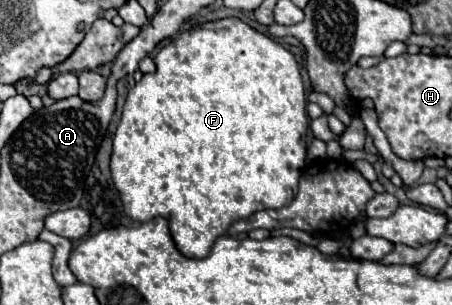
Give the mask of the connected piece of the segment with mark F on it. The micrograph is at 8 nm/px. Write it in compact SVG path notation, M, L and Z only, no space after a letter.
M223 18L215 22L205 22L201 26L195 26L187 32L181 32L175 40L163 46L155 56L155 74L143 74L143 78L131 88L127 94L123 116L117 126L117 132L113 136L113 152L111 152L111 176L113 184L121 196L123 210L129 218L137 222L147 222L153 216L163 216L169 220L169 232L173 236L173 242L181 254L187 258L205 258L213 246L213 242L227 232L227 228L241 220L251 216L257 210L265 208L283 208L297 196L297 182L301 176L301 166L305 166L305 152L307 152L307 128L309 128L309 116L307 116L307 96L303 88L303 78L299 72L299 64L291 52L287 52L281 44L273 42L269 36L255 32L239 18Z

